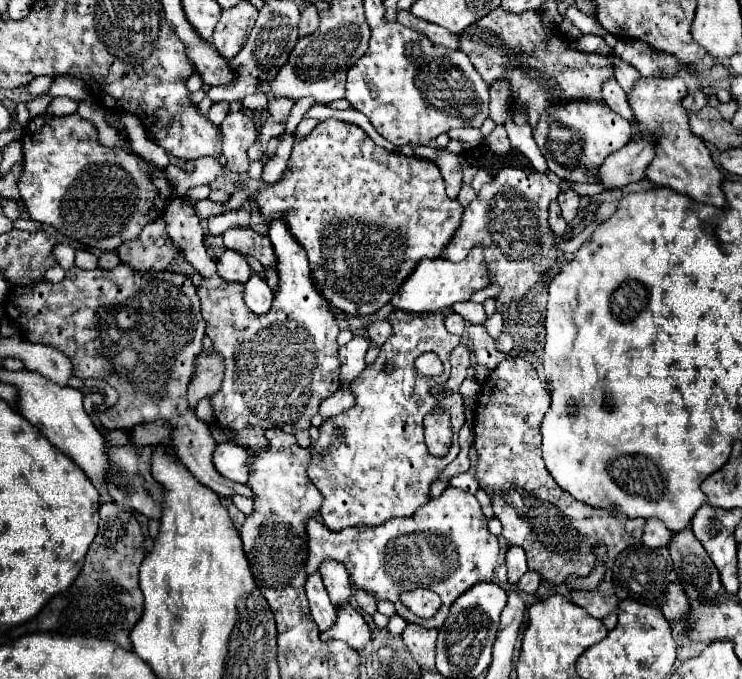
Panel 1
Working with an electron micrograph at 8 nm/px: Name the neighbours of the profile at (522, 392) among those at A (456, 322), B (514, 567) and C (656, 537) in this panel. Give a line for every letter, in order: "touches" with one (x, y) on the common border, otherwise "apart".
A: apart
B: touches (524, 554)
C: touches (642, 531)

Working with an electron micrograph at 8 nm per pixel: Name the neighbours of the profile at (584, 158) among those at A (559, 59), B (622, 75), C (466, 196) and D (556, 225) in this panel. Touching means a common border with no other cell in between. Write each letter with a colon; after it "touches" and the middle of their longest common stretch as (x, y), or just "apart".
A: touches (565, 102)
B: apart
C: apart
D: apart

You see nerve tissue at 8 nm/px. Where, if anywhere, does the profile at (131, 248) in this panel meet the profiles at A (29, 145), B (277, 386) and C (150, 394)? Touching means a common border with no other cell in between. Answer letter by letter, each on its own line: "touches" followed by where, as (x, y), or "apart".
A: touches (137, 234)
B: touches (167, 236)
C: touches (140, 272)

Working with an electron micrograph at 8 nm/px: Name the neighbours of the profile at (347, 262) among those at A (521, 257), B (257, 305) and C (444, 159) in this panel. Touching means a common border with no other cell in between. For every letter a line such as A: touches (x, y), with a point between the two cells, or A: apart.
A: touches (453, 233)
B: apart
C: touches (443, 181)

